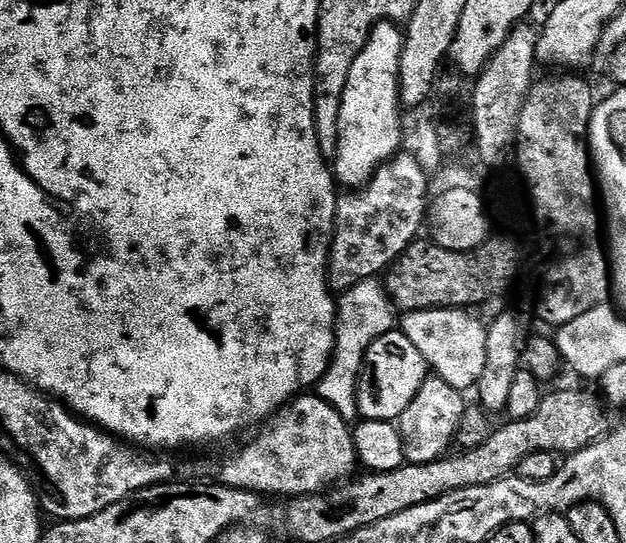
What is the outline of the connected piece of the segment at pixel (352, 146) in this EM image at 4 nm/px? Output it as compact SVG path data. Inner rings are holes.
M381 22L372 28L360 56L352 60L348 84L340 104L340 136L332 169L337 185L361 188L379 168L390 161L402 146L402 113L398 98L400 88L400 56L404 52L404 30L401 25Z

